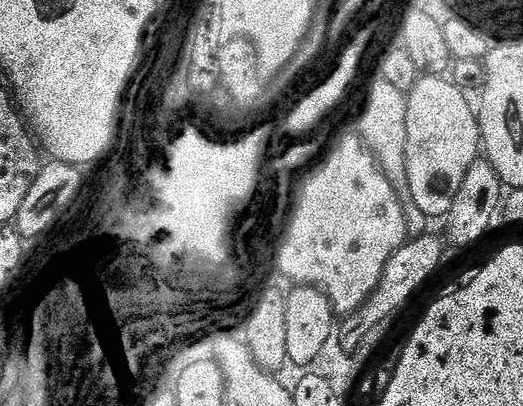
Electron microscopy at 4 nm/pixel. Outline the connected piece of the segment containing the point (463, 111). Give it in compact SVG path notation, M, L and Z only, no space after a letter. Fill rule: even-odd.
M427 74L419 78L407 98L407 178L405 187L411 191L414 211L428 218L446 217L455 205L461 182L469 174L469 166L481 156L479 117L473 104L467 101L468 93L450 79L439 74Z

